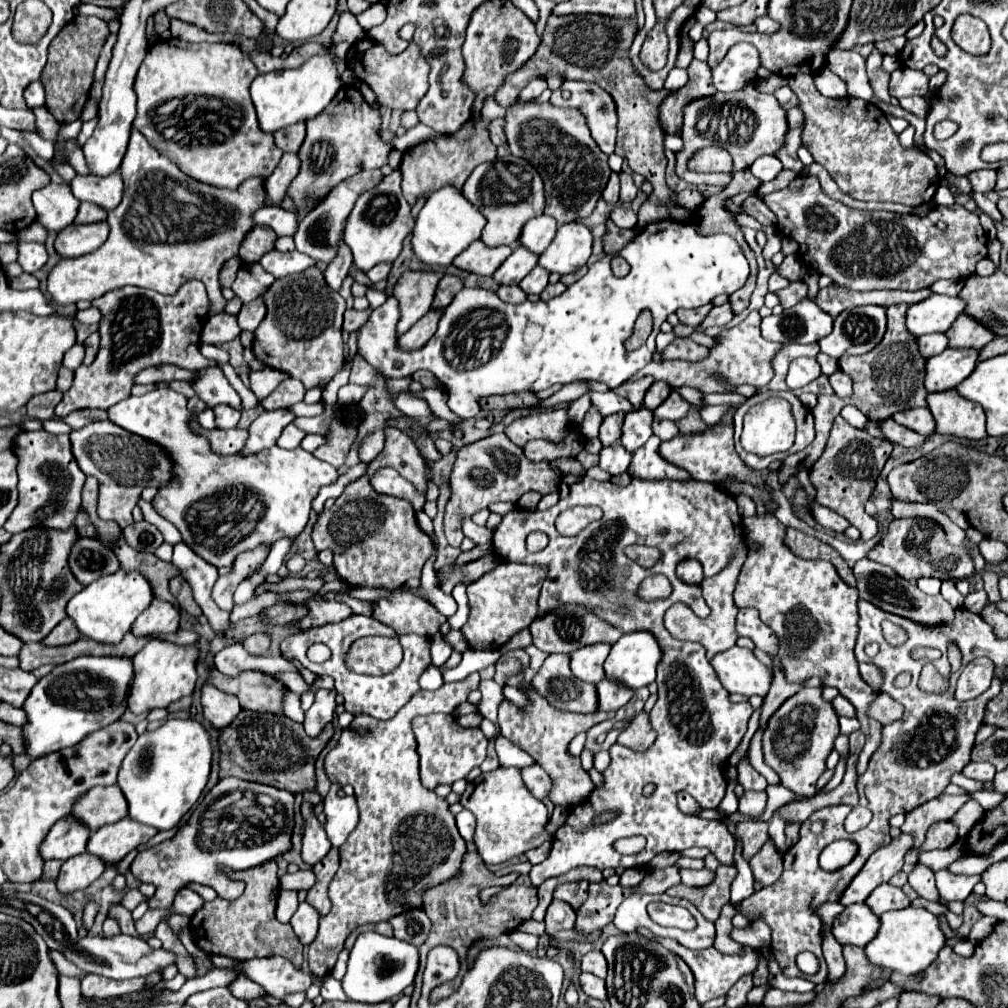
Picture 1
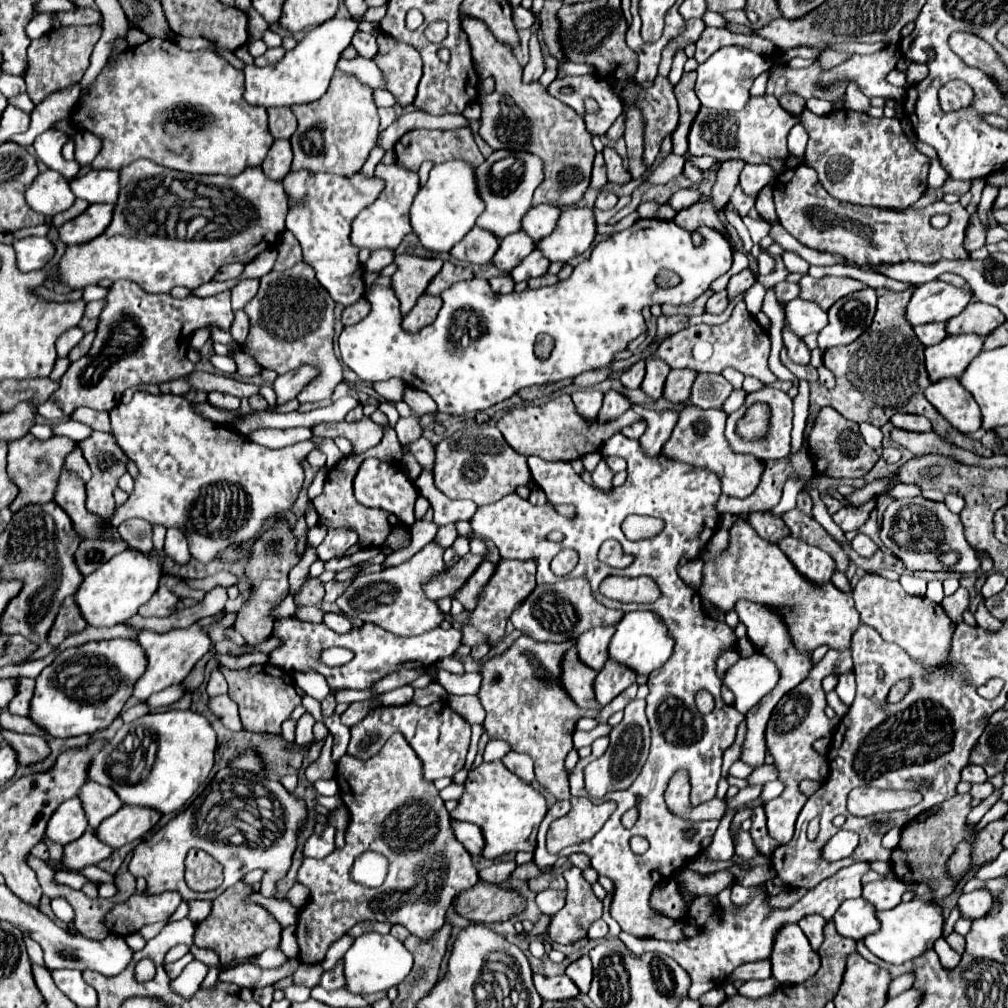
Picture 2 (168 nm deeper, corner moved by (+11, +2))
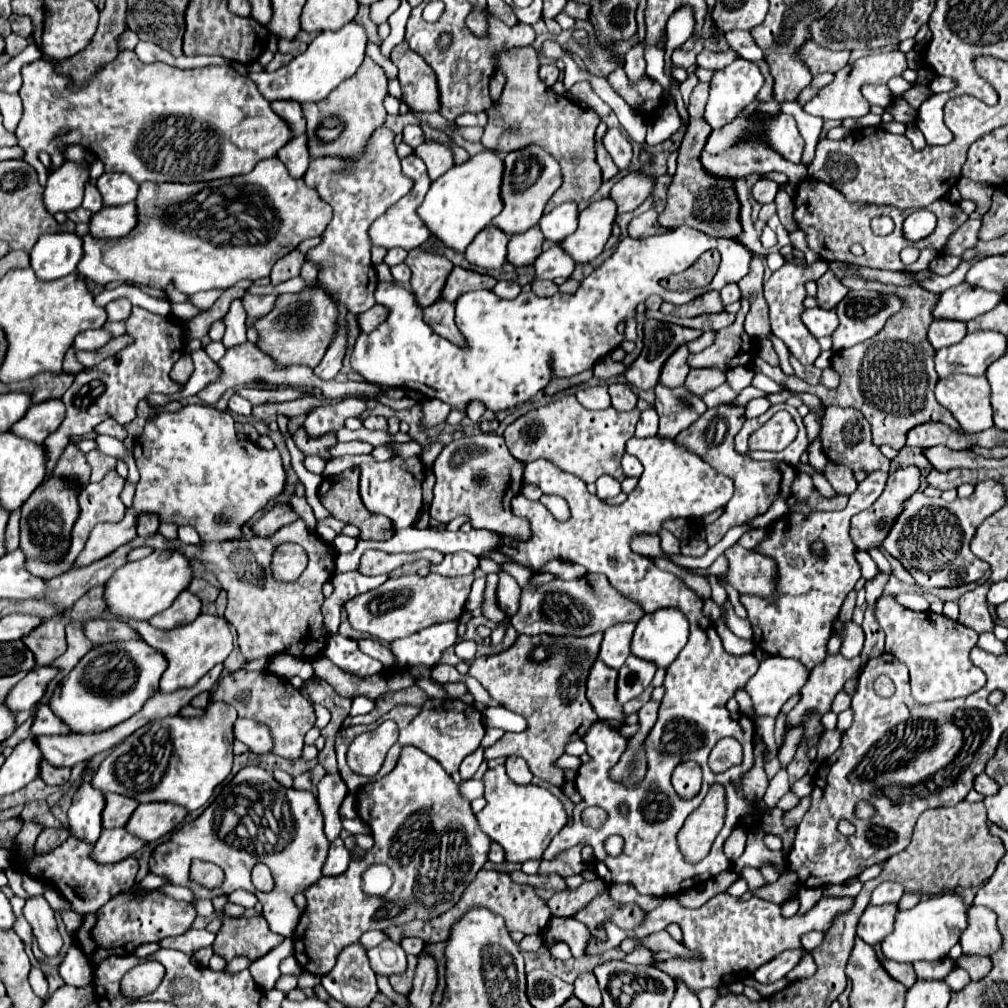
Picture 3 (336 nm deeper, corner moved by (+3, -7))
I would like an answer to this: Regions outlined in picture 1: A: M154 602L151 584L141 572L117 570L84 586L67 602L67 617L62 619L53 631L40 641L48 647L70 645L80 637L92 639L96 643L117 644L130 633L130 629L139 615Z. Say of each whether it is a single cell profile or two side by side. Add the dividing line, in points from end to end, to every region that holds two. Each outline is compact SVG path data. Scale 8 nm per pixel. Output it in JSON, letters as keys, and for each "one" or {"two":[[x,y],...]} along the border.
{"A":{"two":[[67,617],[75,625],[81,636]]}}

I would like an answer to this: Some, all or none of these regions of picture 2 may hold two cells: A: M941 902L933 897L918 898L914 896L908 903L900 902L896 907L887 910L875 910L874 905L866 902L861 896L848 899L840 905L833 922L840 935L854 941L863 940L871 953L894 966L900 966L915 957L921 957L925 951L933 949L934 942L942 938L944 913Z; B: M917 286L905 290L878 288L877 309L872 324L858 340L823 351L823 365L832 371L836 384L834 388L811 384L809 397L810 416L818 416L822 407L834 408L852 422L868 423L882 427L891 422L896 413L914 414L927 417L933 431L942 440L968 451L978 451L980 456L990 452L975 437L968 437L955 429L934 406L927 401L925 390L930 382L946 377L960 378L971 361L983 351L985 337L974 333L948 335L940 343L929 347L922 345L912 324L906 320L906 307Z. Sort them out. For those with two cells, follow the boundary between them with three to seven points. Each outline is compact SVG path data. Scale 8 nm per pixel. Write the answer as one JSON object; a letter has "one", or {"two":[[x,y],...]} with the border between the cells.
{"A":{"two":[[877,911],[875,915],[879,928],[868,934],[863,940]]},"B":{"two":[[925,347],[923,350],[924,365],[928,378],[931,381]]}}

